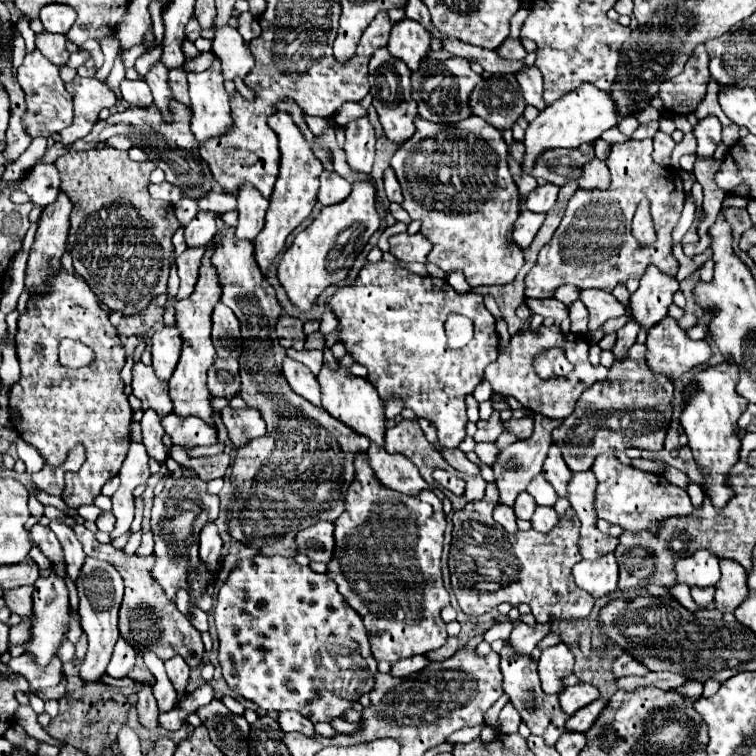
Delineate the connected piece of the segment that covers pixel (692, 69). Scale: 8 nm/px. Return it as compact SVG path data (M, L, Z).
M699 45L695 53L689 57L681 75L671 81L661 83L659 99L665 109L673 115L689 115L695 113L697 105L703 101L709 83L709 57L705 45Z

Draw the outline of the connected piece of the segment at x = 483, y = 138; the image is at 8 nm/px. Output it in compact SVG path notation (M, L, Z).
M475 115L469 117L469 119L463 119L463 121L455 123L455 125L437 125L437 123L431 123L431 121L425 121L425 119L417 117L415 127L417 127L415 135L409 141L405 141L397 149L397 153L393 155L391 167L395 169L397 179L399 179L401 187L403 187L405 201L401 203L401 207L409 213L411 219L419 219L421 221L421 235L425 235L433 243L433 251L429 253L429 261L435 263L435 265L439 265L445 271L461 271L465 275L467 283L473 289L475 287L481 287L481 285L505 285L505 283L511 283L515 279L515 275L519 273L519 269L523 267L523 249L519 249L511 241L513 223L515 223L515 219L519 215L519 207L517 207L517 203L519 203L519 191L517 191L517 185L515 185L515 181L513 181L511 173L509 173L509 165L507 165L507 145L505 145L505 141L501 137L501 131L493 129L491 125L485 125L485 121L481 121L481 117L475 117Z

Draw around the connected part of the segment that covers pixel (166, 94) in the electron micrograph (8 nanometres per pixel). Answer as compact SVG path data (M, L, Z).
M157 63L153 65L153 69L149 71L147 75L147 85L151 87L153 91L153 97L155 97L155 105L157 109L161 111L165 123L171 123L173 121L173 115L169 111L169 103L173 99L173 93L169 89L169 77L167 77L167 69L163 67L163 63Z

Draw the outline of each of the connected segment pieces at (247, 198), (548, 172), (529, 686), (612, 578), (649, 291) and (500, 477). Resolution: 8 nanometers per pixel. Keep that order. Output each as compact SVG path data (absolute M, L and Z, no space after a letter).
M249 185L241 187L237 193L237 211L239 211L239 225L235 231L237 239L255 241L257 233L265 227L265 213L269 209L269 201L261 197L261 193Z
M581 145L577 149L553 149L547 151L533 169L535 179L543 179L553 185L565 185L581 177L581 169L595 157L593 145Z
M505 641L501 653L501 671L503 671L503 689L505 693L511 697L513 707L519 711L521 719L525 721L525 725L531 729L533 735L539 735L545 739L547 745L555 745L555 741L565 733L565 723L567 723L567 715L561 711L559 707L559 699L557 695L545 695L541 689L541 679L537 677L537 663L533 661L531 655L525 653L517 653L513 649L513 645L509 645L509 641Z
M613 553L599 557L595 561L583 559L573 567L575 585L585 589L595 599L609 595L611 591L617 589L617 573L619 569Z
M651 265L645 271L639 289L631 295L631 317L633 317L633 321L637 321L645 331L649 331L653 325L657 325L661 319L667 317L667 309L673 303L673 295L677 289L679 289L679 281L675 277L669 277Z
M535 415L535 433L529 441L517 441L509 447L505 447L497 459L497 463L493 465L493 471L495 471L495 477L497 477L497 489L499 489L499 503L501 505L509 505L513 507L515 503L515 497L525 491L525 487L529 485L529 481L533 477L537 477L541 473L541 467L543 467L543 461L547 457L547 451L549 447L555 443L553 437L551 437L551 431L561 425L563 421L549 421L549 417L539 417Z

